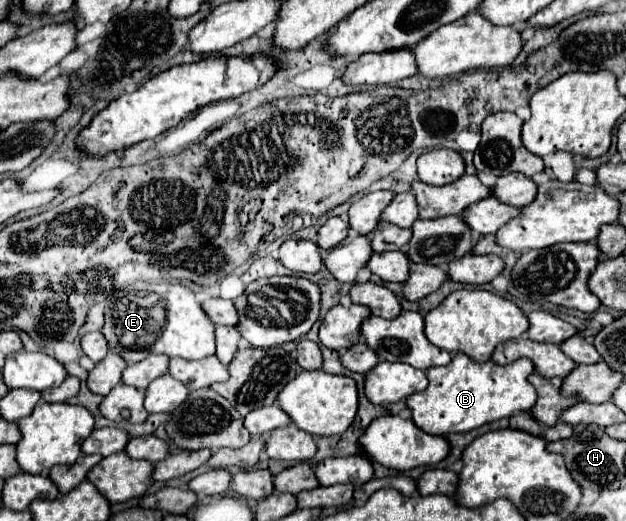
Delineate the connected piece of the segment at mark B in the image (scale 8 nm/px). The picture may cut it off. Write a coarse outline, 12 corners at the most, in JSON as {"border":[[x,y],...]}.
{"border":[[457,352],[409,396],[427,434],[531,410],[535,366]]}

